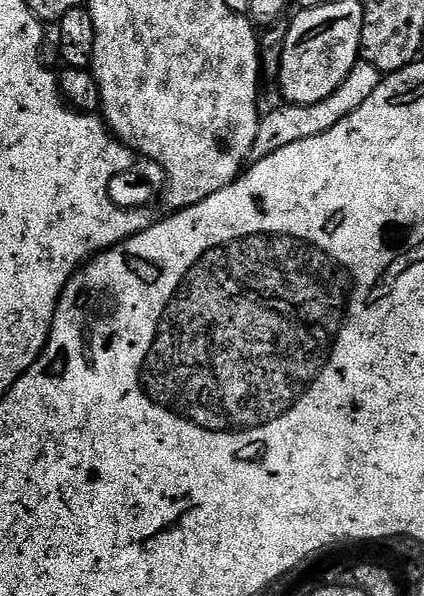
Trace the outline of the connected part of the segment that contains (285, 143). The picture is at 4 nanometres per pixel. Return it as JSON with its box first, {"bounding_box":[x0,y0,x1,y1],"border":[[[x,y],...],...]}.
{"bounding_box":[255,60,380,157],"border":[[[360,60],[353,67],[353,71],[349,71],[349,75],[343,80],[341,87],[337,87],[337,91],[333,91],[333,95],[329,95],[329,99],[312,105],[279,103],[276,109],[271,109],[268,113],[266,110],[259,122],[259,134],[255,140],[258,156],[268,157],[273,155],[273,151],[281,151],[281,147],[289,147],[289,143],[297,143],[301,139],[309,139],[313,135],[321,135],[325,131],[337,127],[337,123],[341,123],[341,119],[345,119],[353,111],[357,111],[357,107],[361,107],[361,103],[365,103],[365,99],[369,99],[369,95],[373,95],[373,91],[377,91],[380,80],[379,70],[373,68],[368,61]]]}

